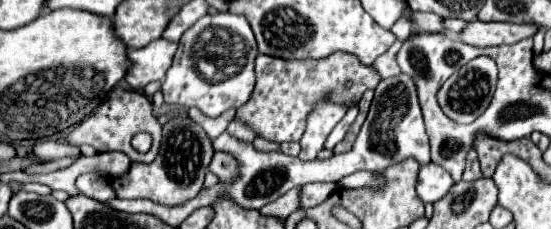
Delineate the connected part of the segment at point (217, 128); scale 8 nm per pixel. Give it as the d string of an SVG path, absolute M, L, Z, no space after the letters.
M189 108L189 116L193 116L193 120L195 120L199 126L203 126L203 130L209 134L211 140L215 140L215 138L227 128L227 124L235 118L235 108L229 108L227 112L223 112L223 114L217 116L217 118L209 118L209 116L201 114L199 108Z

